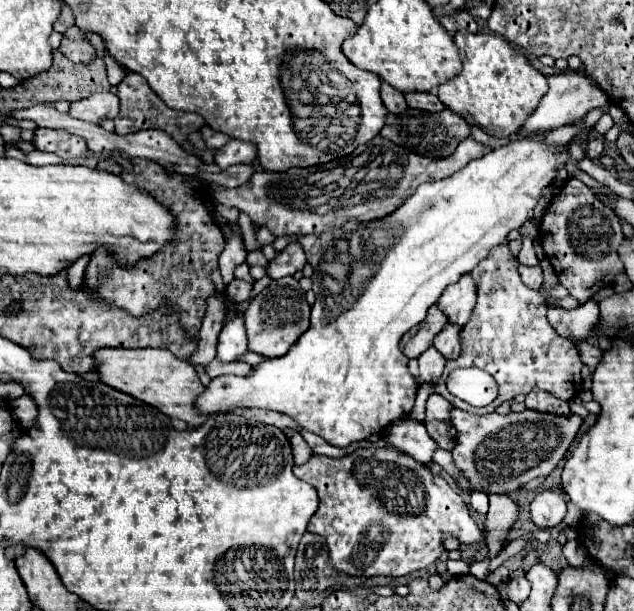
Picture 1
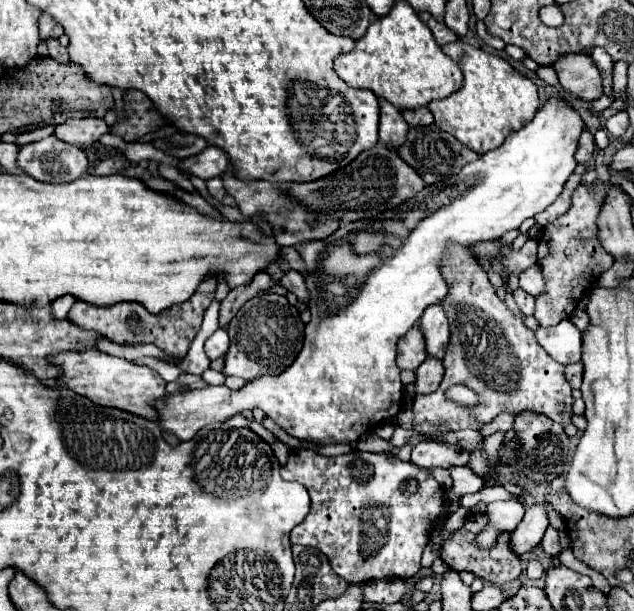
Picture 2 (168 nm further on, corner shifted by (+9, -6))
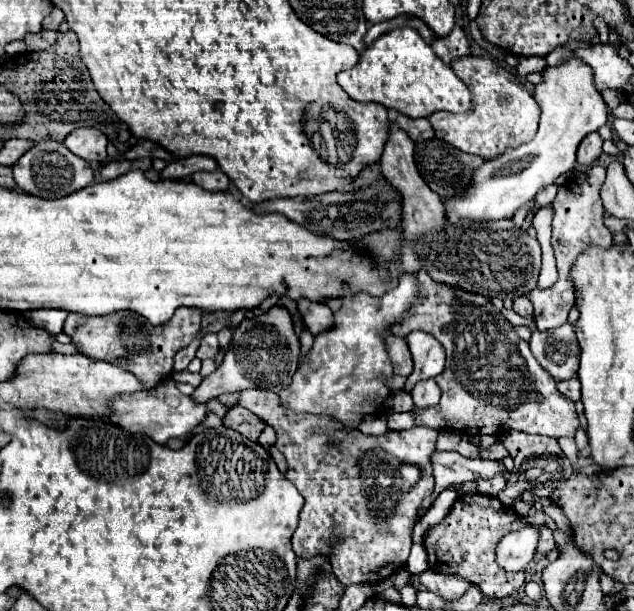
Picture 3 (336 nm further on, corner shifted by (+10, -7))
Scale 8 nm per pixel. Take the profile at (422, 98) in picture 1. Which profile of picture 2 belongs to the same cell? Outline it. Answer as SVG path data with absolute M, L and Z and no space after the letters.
M420 108L420 110L402 110L404 120L410 126L430 126L434 122L432 112L428 108Z

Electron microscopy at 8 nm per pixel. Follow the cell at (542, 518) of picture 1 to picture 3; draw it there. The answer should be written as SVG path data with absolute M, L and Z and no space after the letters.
M533 525L507 533L497 545L497 563L507 571L523 571L533 559L537 543L539 531Z

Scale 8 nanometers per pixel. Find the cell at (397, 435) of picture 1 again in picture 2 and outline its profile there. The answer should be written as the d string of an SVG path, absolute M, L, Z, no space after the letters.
M420 442L412 448L412 462L422 468L444 468L468 464L468 452L444 442Z

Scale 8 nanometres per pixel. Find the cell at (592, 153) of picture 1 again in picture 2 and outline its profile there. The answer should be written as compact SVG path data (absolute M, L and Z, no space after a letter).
M584 130L582 132L582 138L580 138L580 144L578 144L578 150L576 150L576 162L578 164L586 164L592 156L594 156L594 134Z

